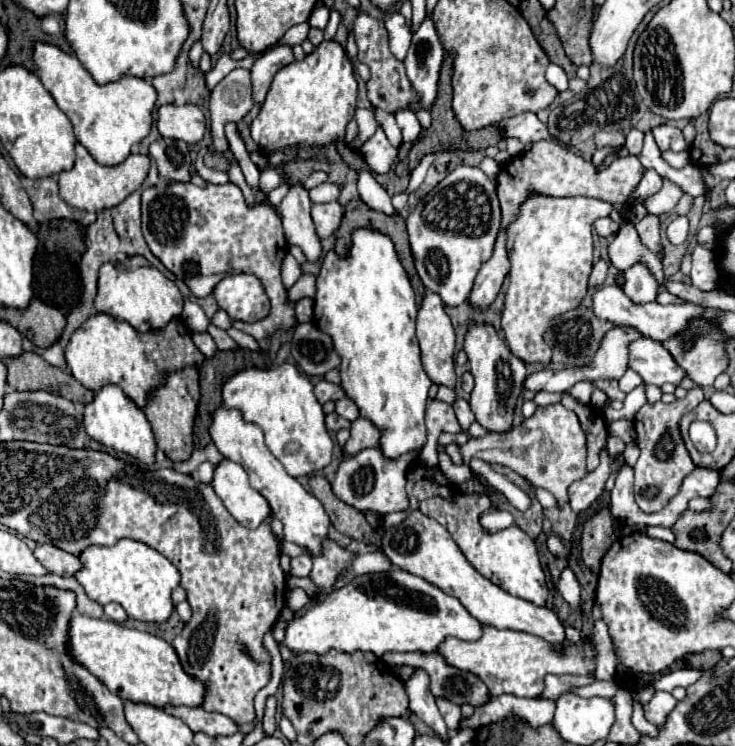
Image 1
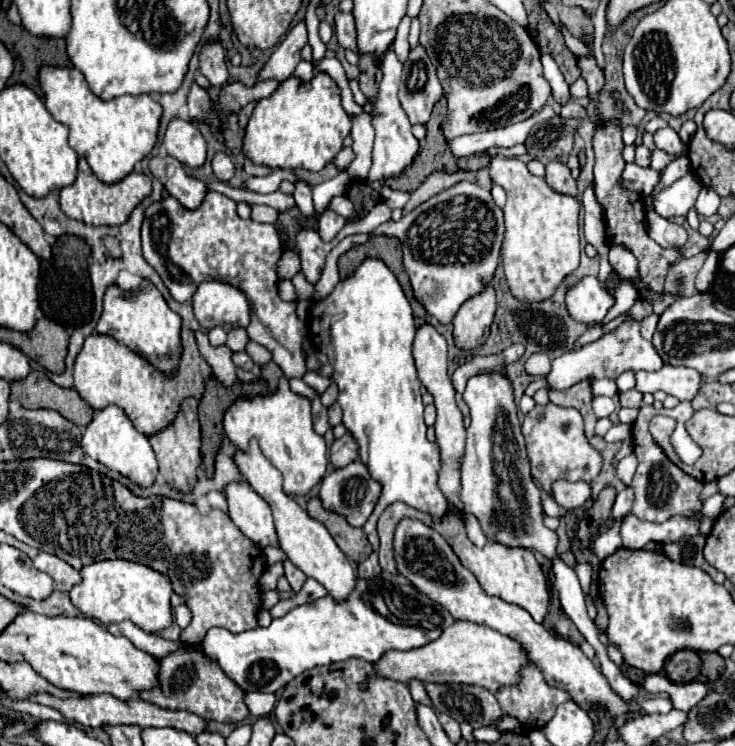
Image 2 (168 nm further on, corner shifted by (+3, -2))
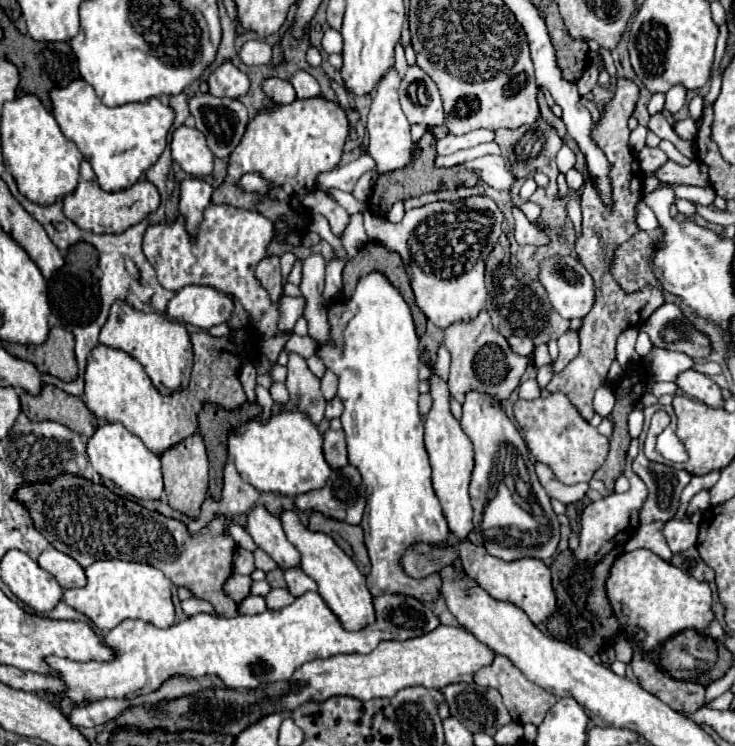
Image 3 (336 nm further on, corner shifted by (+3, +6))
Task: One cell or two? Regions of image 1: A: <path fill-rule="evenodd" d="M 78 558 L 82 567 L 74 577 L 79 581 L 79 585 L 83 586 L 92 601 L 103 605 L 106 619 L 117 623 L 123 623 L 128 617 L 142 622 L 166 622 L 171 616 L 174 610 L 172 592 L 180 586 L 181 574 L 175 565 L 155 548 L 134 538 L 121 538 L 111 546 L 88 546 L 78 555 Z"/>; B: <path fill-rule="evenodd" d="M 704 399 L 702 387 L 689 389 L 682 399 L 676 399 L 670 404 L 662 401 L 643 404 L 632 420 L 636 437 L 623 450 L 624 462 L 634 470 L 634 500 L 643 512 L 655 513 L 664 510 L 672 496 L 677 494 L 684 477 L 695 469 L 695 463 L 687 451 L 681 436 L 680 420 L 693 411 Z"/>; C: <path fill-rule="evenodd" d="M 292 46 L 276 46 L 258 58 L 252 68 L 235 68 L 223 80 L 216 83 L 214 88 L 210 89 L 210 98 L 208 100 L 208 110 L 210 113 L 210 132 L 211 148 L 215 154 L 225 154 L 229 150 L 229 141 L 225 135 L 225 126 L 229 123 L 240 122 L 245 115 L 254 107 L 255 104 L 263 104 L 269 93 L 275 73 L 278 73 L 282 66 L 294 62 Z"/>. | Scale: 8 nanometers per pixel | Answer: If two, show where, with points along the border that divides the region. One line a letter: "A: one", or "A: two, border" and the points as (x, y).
A: two, border (103, 605), (108, 601), (114, 601), (128, 616)
B: two, border (634, 440), (638, 445), (639, 455), (633, 466)
C: two, border (250, 70), (251, 99), (254, 104)

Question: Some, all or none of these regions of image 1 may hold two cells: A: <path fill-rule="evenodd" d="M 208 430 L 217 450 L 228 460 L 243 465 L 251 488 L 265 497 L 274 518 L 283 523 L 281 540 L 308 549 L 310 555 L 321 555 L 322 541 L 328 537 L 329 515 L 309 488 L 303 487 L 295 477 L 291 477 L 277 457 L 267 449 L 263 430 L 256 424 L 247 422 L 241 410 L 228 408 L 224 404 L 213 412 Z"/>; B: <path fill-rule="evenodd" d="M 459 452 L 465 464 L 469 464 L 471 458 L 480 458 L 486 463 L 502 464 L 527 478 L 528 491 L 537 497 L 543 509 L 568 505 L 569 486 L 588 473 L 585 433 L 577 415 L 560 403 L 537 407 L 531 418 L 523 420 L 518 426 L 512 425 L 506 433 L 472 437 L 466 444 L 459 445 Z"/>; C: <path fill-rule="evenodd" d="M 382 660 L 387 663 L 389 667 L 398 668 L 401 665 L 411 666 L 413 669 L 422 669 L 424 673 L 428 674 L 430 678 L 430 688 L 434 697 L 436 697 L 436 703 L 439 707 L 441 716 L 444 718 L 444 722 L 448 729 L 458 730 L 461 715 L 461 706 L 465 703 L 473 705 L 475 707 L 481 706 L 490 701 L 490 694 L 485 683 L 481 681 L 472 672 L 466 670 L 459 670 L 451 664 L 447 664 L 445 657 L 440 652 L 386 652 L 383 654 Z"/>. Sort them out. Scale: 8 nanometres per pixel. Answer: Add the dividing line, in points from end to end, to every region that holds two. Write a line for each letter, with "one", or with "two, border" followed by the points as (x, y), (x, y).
A: one
B: two, border (529, 486), (534, 484), (546, 489), (553, 496), (557, 507)
C: two, border (436, 697), (446, 697), (460, 707)

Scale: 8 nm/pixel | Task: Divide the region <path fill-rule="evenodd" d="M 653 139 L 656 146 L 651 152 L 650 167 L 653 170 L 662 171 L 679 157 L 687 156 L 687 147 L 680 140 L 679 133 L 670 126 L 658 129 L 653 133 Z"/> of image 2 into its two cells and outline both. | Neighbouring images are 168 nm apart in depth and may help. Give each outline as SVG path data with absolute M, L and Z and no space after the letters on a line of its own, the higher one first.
M670 126L658 129L656 133L653 133L653 139L656 148L668 152L668 155L680 155L685 147L685 144L680 140L679 133Z
M685 146L683 152L680 155L668 155L668 152L655 148L654 152L651 152L651 163L650 167L656 171L662 171L665 167L668 167L671 162L676 161L681 156L687 156L687 147Z

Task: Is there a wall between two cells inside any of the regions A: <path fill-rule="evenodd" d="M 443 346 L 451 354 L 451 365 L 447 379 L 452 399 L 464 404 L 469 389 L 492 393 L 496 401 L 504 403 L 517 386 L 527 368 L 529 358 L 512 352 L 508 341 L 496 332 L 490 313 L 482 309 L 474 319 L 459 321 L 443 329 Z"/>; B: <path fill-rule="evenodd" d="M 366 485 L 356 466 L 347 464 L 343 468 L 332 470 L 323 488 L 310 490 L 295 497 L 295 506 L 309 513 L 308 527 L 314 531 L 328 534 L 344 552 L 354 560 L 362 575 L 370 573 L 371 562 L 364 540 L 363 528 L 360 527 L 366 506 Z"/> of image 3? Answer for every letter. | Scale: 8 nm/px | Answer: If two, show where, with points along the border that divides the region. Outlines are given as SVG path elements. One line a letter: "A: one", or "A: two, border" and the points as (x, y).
A: one
B: two, border (309, 513), (317, 510), (328, 517), (359, 525)

